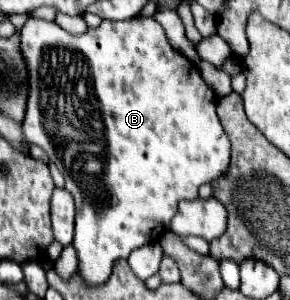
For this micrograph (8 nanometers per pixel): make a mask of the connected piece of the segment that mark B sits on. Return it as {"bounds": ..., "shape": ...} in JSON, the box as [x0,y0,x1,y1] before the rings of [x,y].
{"bounds":[20,16,230,284],"shape":[[[134,16],[128,20],[102,20],[98,28],[88,28],[80,36],[62,30],[56,22],[30,18],[20,30],[20,54],[28,70],[28,100],[26,100],[26,116],[22,120],[22,134],[28,144],[40,146],[64,174],[66,190],[74,196],[76,202],[76,232],[72,244],[78,252],[78,272],[88,280],[88,284],[102,284],[110,278],[114,260],[128,258],[134,248],[156,242],[162,230],[164,232],[168,230],[180,200],[198,198],[198,188],[202,184],[210,184],[214,178],[228,172],[230,142],[216,114],[216,92],[202,80],[196,66],[184,54],[180,54],[170,46],[164,28],[154,18]]]}

